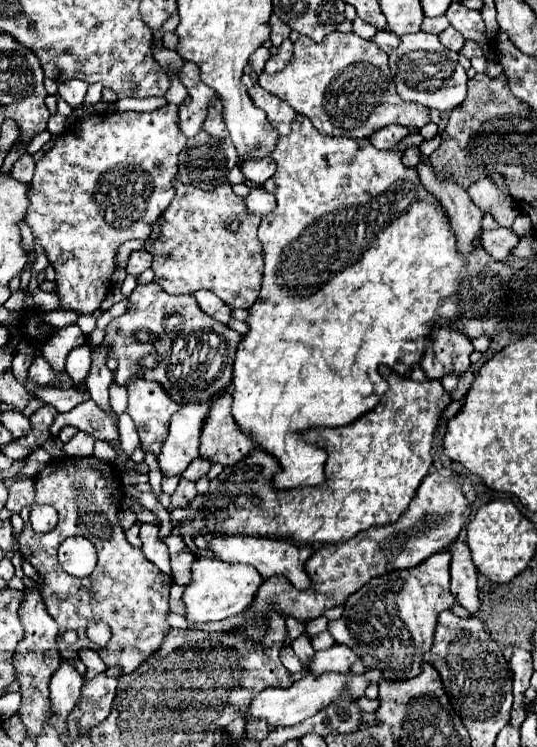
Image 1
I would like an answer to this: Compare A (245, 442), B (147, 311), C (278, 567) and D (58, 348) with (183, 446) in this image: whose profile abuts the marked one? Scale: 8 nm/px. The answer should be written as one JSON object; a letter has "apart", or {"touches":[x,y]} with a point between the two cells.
{"A":{"touches":[205,421]},"B":{"touches":[202,400]},"C":"apart","D":"apart"}

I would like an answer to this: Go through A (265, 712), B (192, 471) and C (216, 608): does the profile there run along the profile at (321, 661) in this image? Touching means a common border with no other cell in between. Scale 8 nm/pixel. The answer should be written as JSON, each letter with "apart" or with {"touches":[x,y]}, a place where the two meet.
{"A":{"touches":[327,672]},"B":"apart","C":"apart"}

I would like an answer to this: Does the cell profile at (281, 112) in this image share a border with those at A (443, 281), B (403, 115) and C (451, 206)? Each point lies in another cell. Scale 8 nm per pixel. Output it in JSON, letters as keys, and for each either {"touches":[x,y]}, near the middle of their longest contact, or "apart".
{"A":{"touches":[289,127]},"B":{"touches":[277,97]},"C":"apart"}

